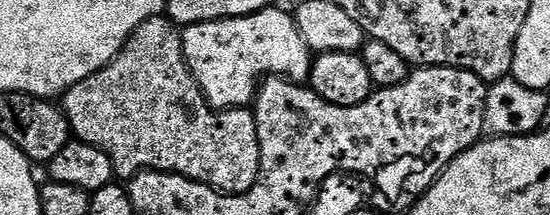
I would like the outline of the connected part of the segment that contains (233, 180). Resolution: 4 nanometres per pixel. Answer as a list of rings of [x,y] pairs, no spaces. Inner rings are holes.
[[[166,16],[150,18],[138,26],[110,64],[84,82],[73,84],[73,88],[62,95],[61,109],[69,120],[72,135],[93,148],[101,148],[120,179],[130,180],[143,170],[163,170],[166,174],[180,174],[225,194],[249,192],[259,179],[261,148],[254,113],[247,108],[211,108],[187,67],[180,27]]]

